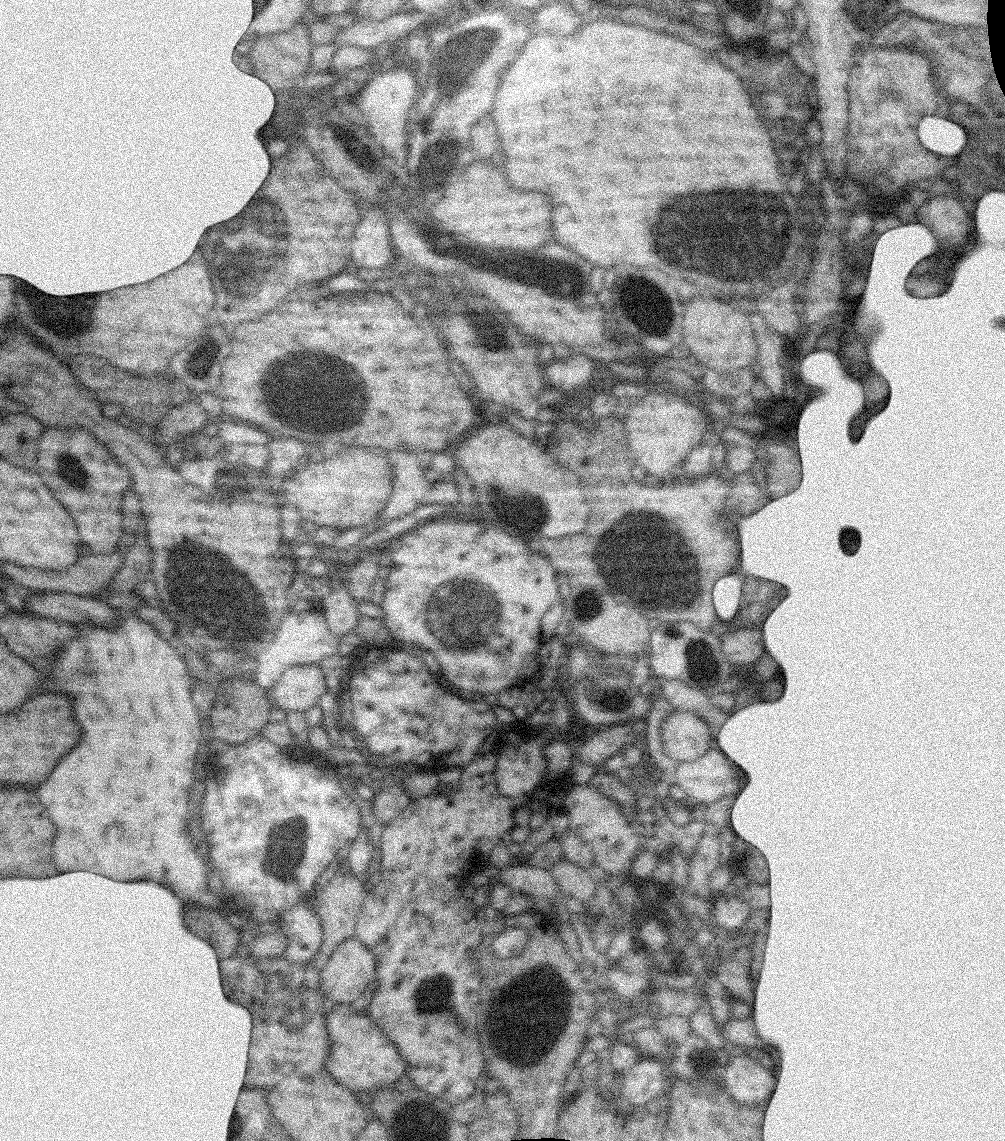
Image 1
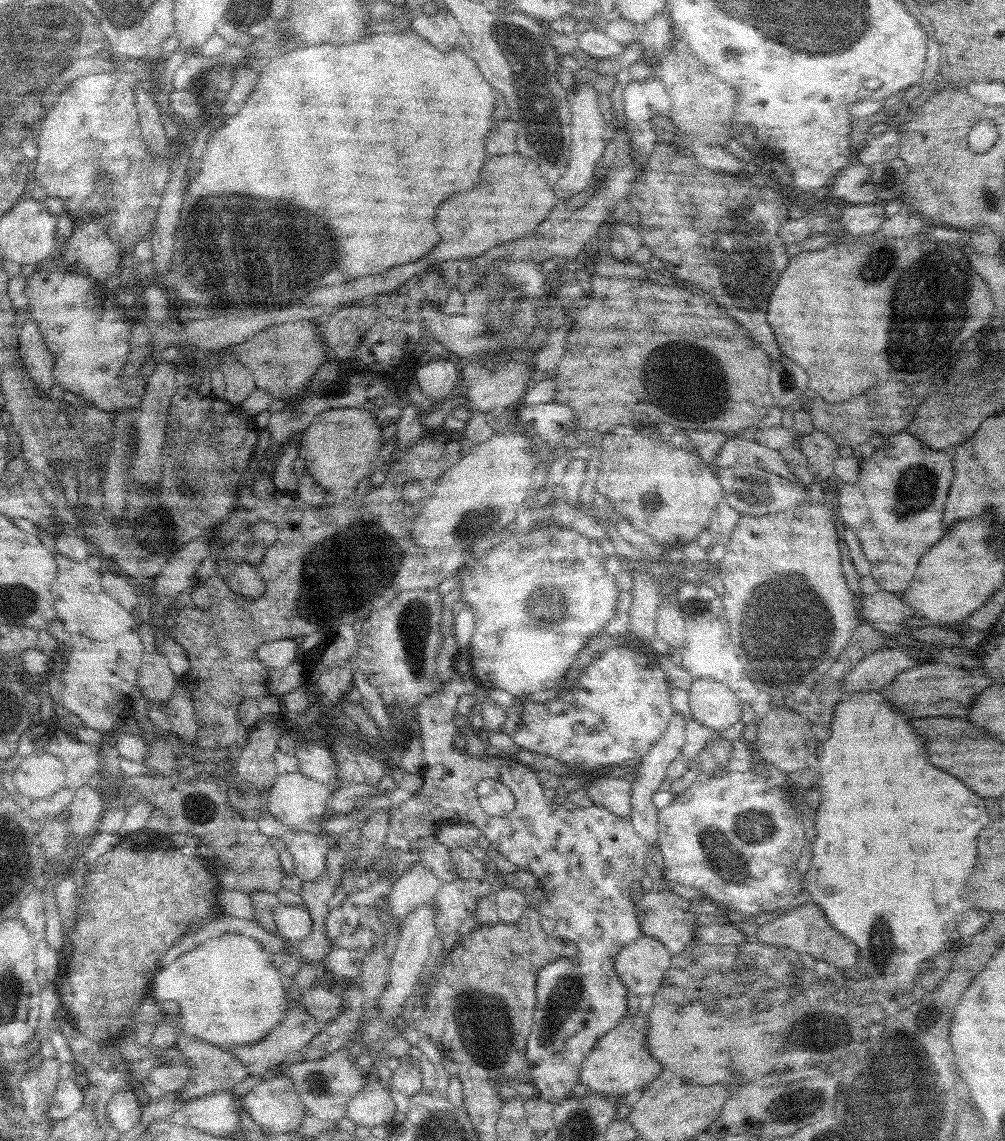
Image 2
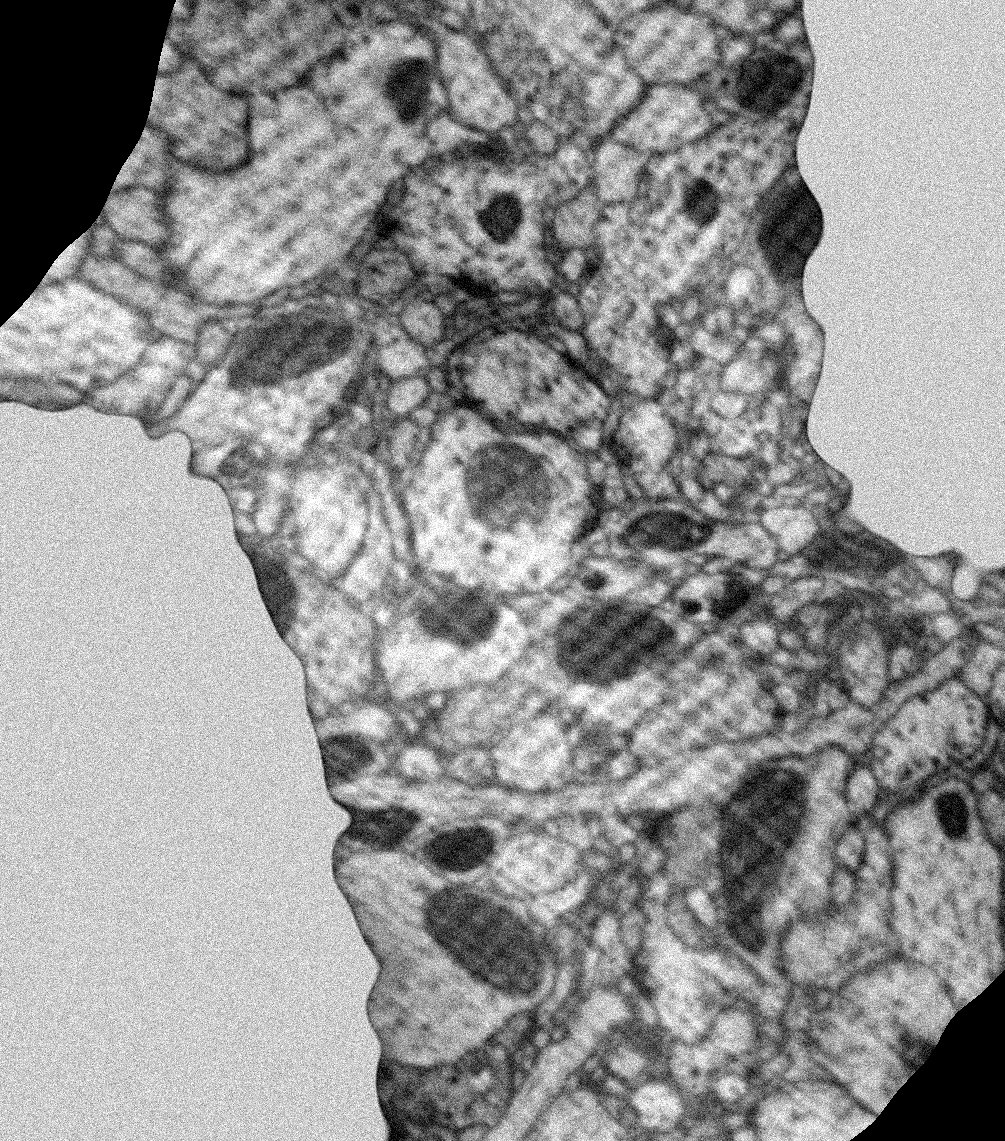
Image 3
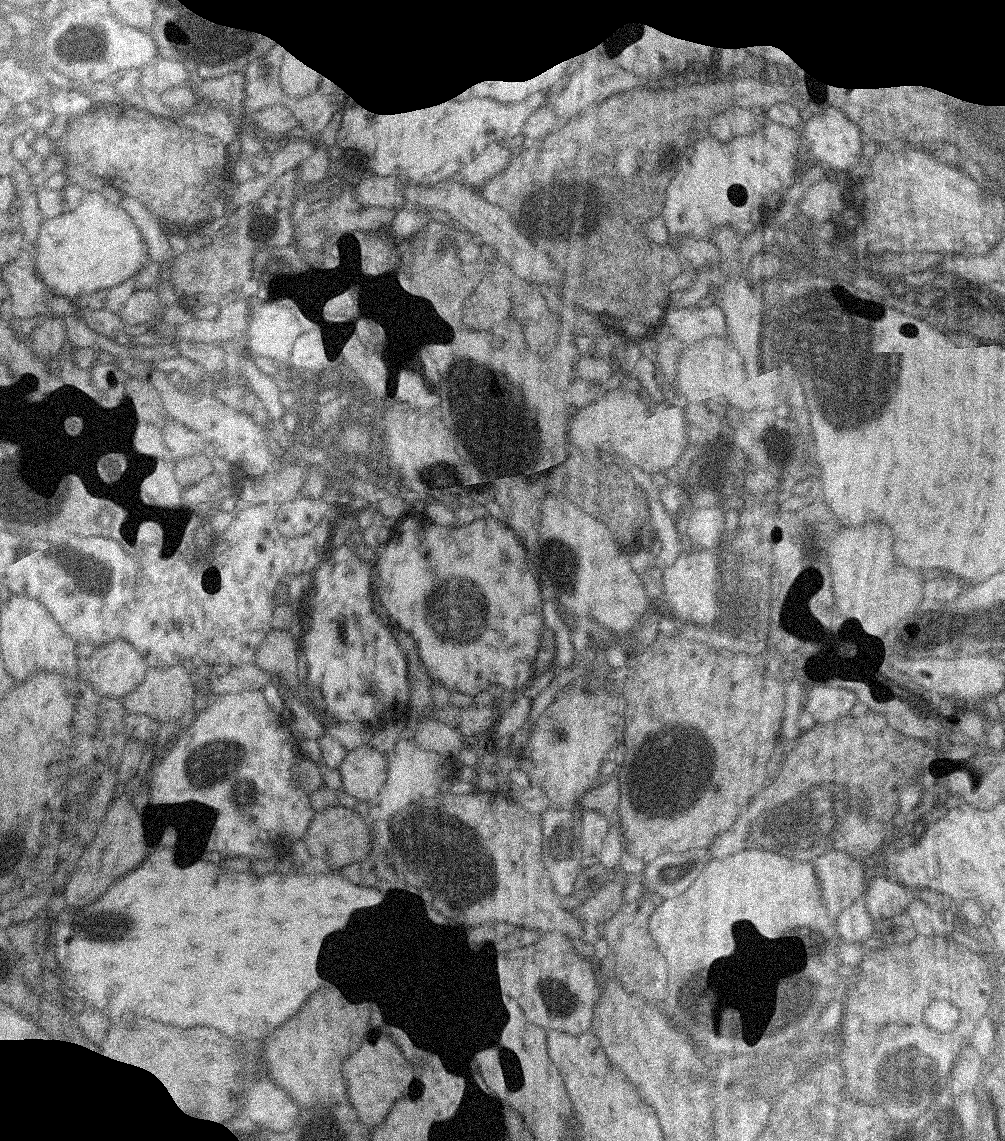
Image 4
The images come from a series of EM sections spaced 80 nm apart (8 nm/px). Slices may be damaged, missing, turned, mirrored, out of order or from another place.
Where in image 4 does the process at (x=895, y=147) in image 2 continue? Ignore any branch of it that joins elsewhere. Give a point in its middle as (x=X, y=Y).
(x=928, y=923)

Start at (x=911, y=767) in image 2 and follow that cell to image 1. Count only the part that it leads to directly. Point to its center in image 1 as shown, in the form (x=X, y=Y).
(x=121, y=809)

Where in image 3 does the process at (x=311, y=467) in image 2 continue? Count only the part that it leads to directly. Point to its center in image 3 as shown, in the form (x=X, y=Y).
(x=530, y=756)

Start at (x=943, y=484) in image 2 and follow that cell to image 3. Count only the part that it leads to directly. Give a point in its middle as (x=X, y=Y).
(x=128, y=406)

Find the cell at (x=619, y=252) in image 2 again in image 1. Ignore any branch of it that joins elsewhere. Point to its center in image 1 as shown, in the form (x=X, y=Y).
(x=370, y=249)

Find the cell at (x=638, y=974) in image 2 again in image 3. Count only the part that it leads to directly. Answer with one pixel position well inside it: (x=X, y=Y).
(x=617, y=169)

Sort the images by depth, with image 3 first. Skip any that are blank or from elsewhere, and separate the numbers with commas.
3, 1, 4, 2

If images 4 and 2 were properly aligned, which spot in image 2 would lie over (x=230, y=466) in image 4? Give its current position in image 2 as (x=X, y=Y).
(x=441, y=827)

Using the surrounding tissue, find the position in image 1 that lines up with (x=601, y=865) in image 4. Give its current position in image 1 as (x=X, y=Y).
(x=215, y=440)

